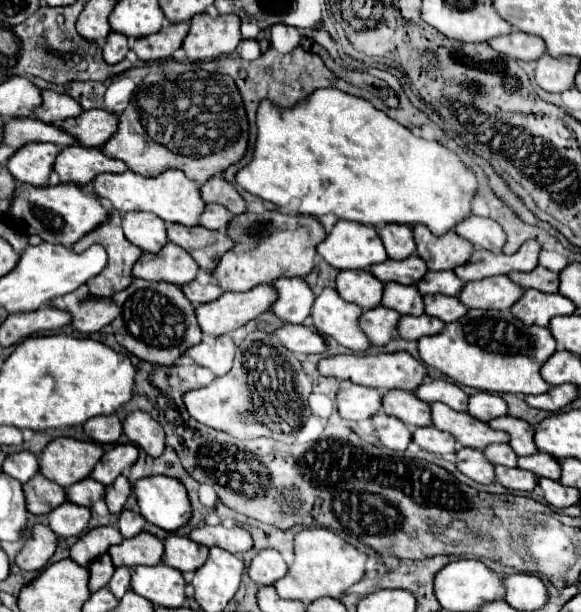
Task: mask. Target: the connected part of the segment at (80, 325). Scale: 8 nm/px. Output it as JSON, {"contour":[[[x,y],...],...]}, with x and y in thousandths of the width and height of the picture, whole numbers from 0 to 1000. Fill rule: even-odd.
{"contour":[[[141,466],[138,472],[110,485],[93,485],[86,498],[107,508],[117,508],[124,515],[124,534],[131,541],[162,544],[162,541],[172,541],[179,531],[186,531],[203,515],[203,502],[189,489],[148,492],[151,482],[155,482],[151,469]]]}

